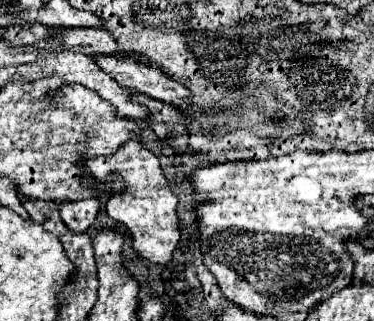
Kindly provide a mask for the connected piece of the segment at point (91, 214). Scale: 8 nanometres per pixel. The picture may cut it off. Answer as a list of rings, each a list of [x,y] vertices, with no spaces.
[[[79,200],[61,206],[61,218],[65,226],[77,234],[83,234],[91,228],[99,214],[99,200]]]

